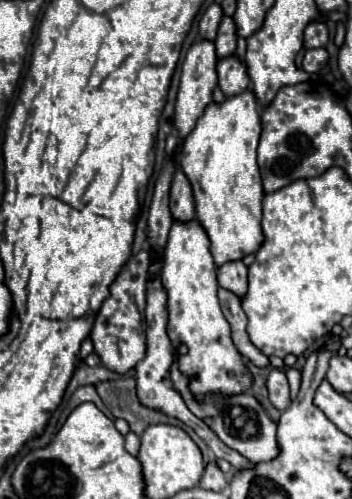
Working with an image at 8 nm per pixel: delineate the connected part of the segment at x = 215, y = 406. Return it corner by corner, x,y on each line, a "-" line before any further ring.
179,344
173,352
175,360
171,364
171,382
173,382
173,390
177,390
181,394
181,398
185,400
187,408
199,418
203,420
215,434
217,438
229,446
231,450
237,450
241,456
245,456
249,462
253,464
261,464
261,462
271,462
273,458
279,456
281,448
279,448
279,442
277,442
277,424
267,416
267,412
263,410
263,406
259,404
259,400
253,396
253,394
233,394
233,396
227,396
227,394
215,394
215,392
209,392
205,394
203,398
197,398
189,384
193,380
193,376
185,376
179,366
177,366
177,360
179,356
185,354
185,346

